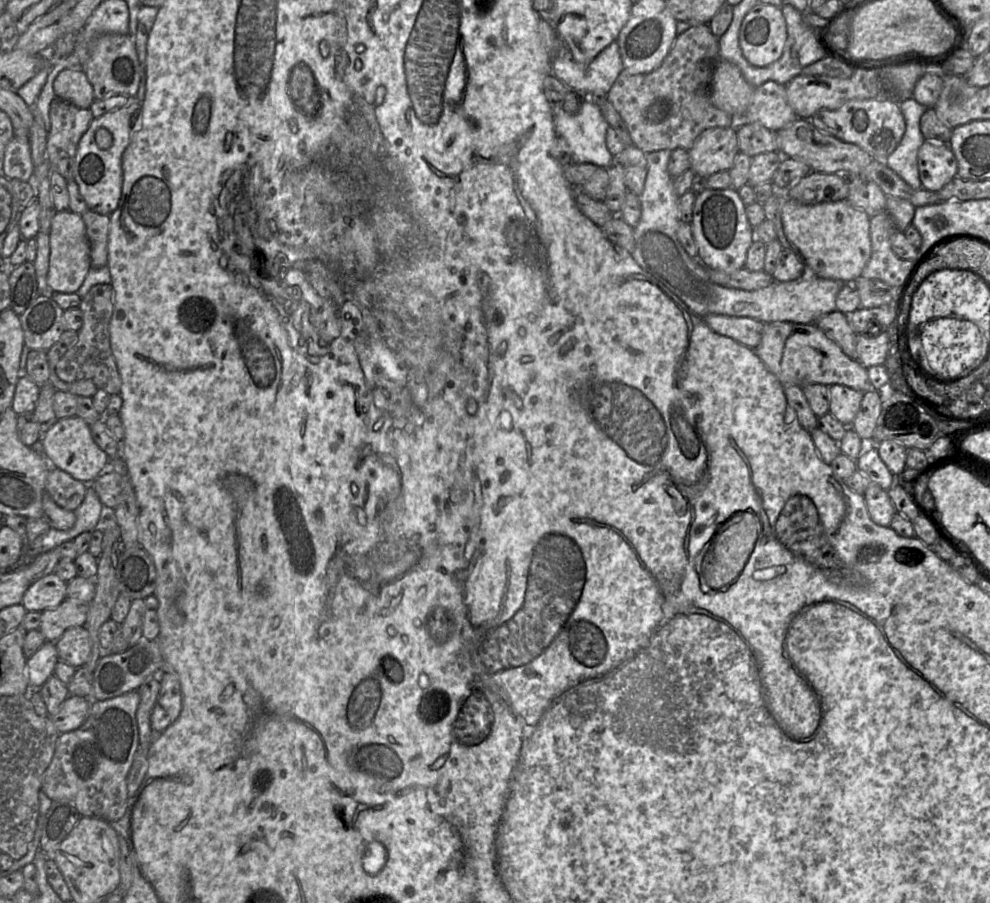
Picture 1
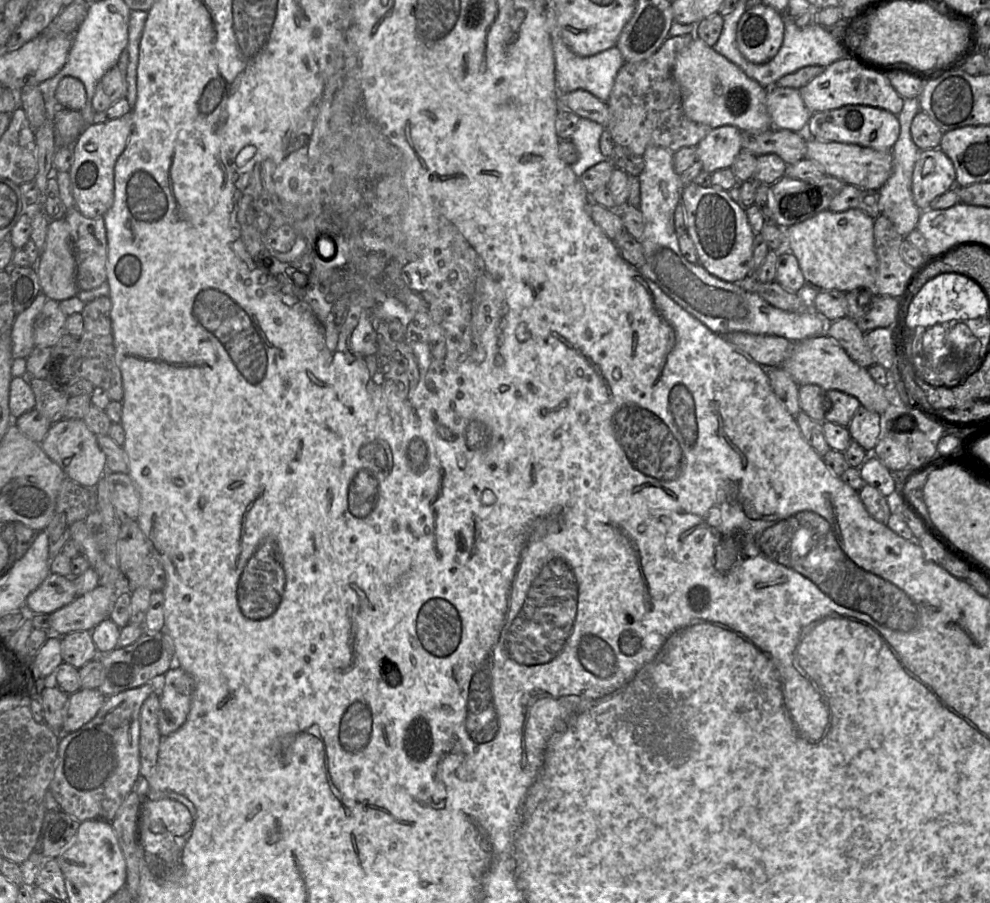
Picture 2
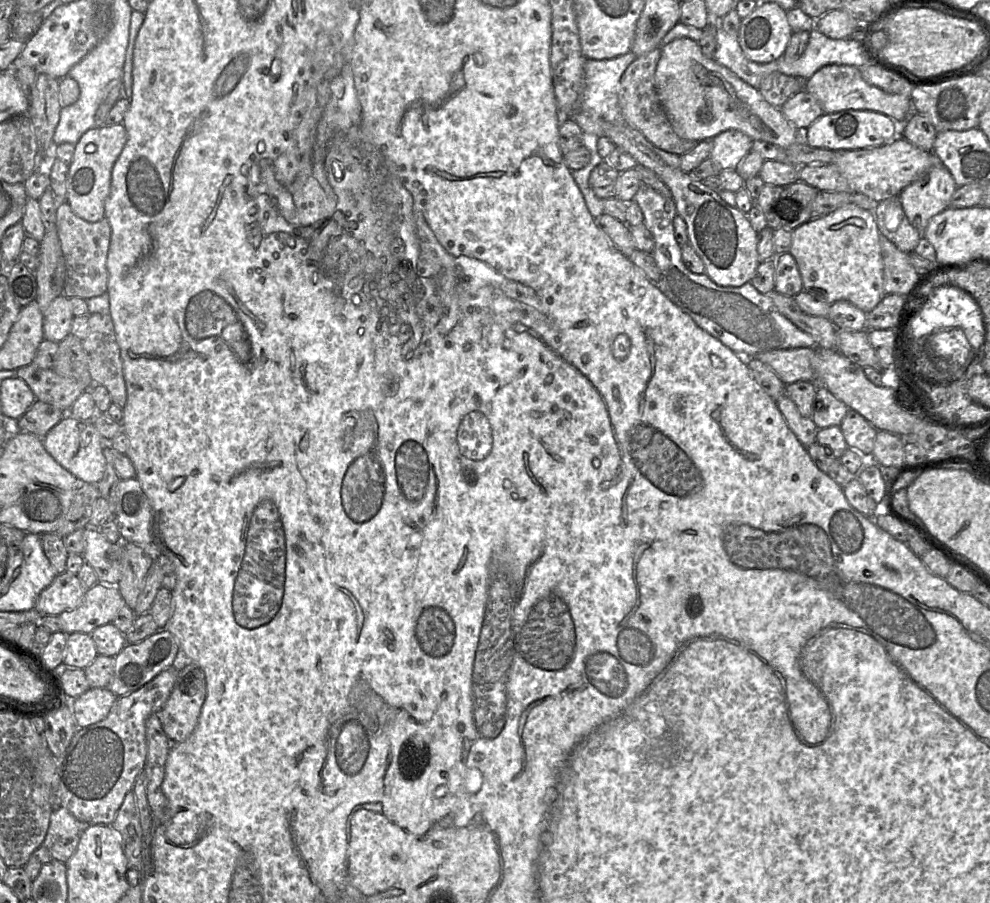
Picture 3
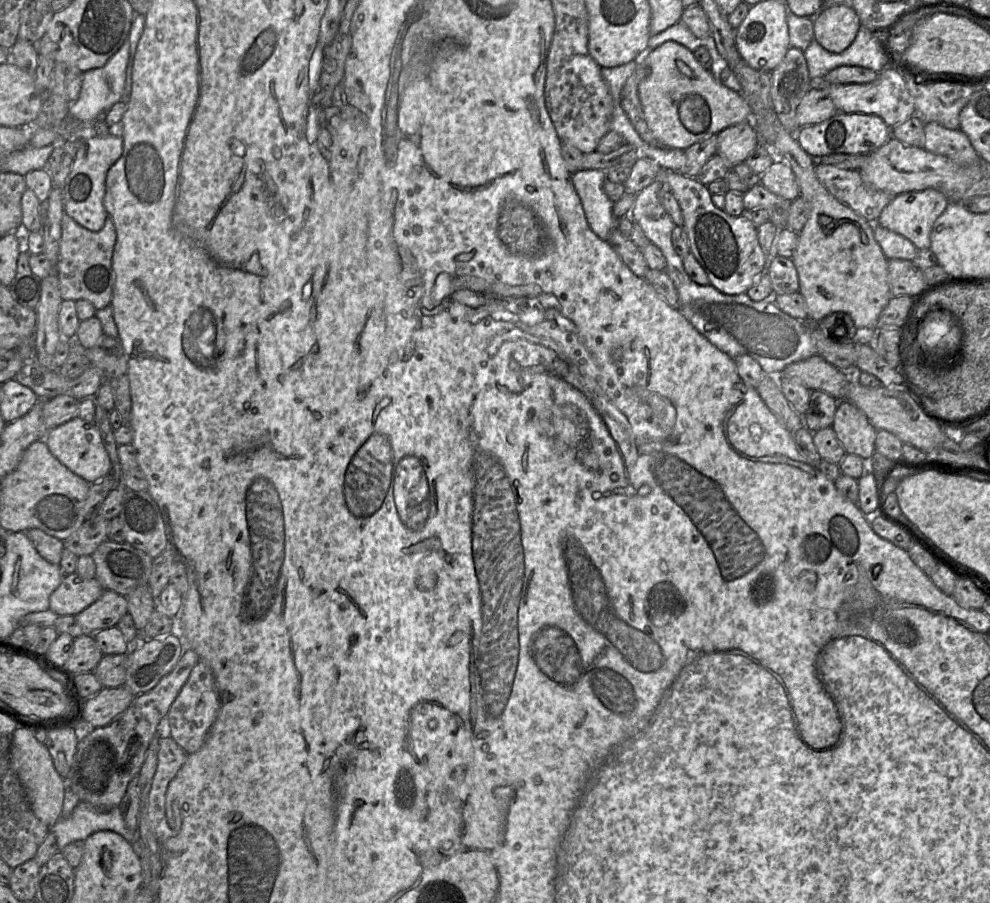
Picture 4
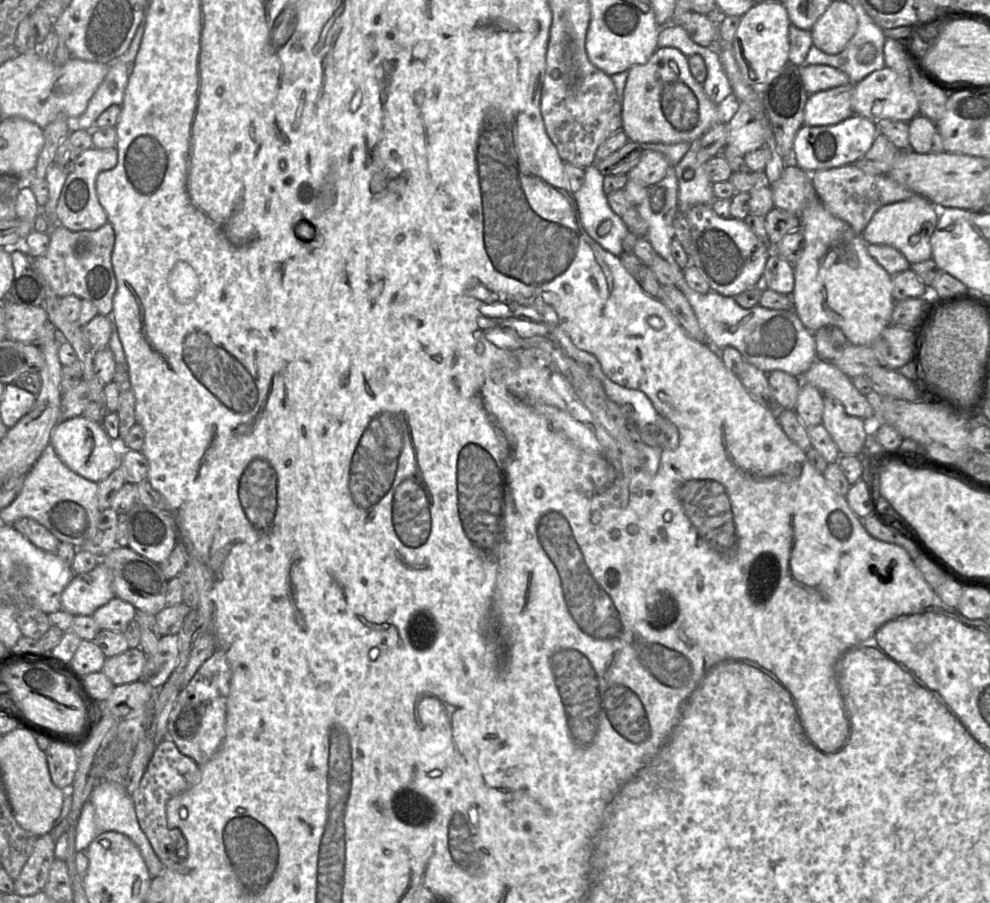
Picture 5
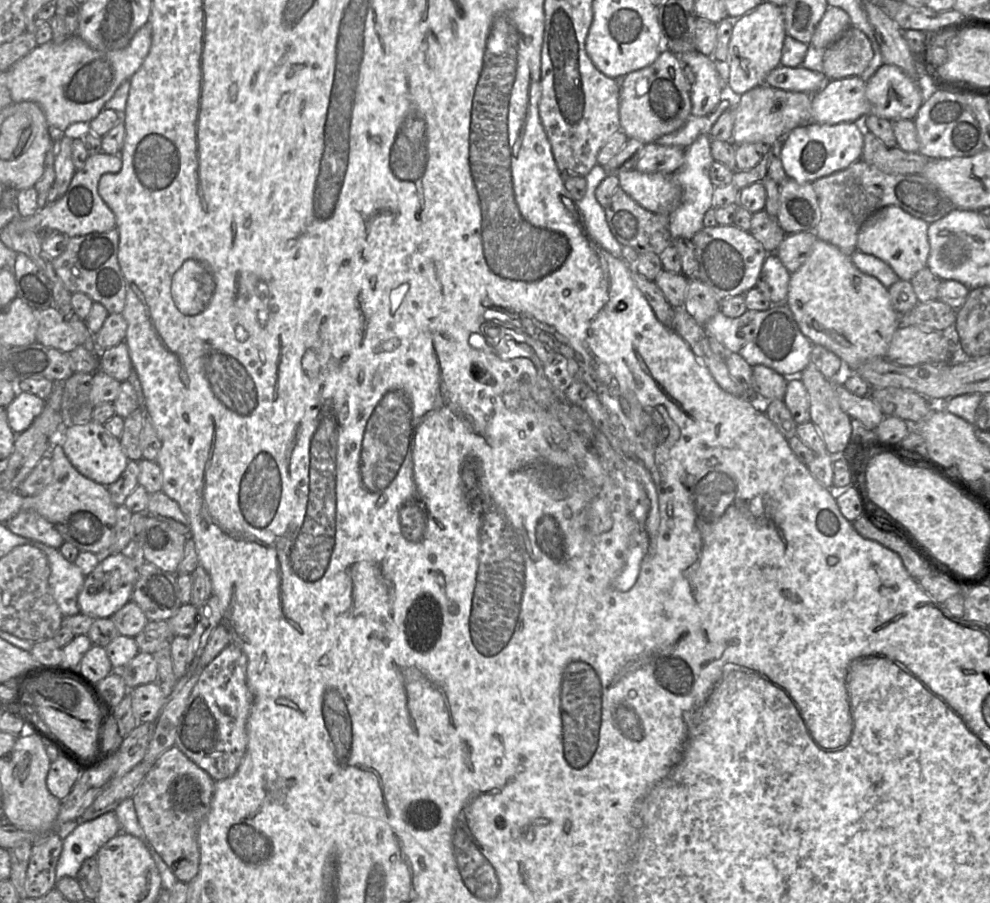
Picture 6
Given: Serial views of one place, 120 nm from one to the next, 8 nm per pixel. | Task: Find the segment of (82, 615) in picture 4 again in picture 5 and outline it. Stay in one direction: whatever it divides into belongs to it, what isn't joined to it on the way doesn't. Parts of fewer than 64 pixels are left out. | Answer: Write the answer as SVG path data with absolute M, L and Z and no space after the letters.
M115 596L108 603L99 607L93 613L92 618L101 630L123 633L135 618L136 612L133 605Z

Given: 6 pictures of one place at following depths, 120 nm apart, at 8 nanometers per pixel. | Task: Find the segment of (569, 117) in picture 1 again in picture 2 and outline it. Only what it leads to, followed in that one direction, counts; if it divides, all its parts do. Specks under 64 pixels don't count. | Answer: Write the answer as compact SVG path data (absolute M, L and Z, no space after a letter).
M580 118L571 141L579 151L578 160L570 165L573 172L580 177L588 168L606 160L601 153L599 140L605 127L586 118Z

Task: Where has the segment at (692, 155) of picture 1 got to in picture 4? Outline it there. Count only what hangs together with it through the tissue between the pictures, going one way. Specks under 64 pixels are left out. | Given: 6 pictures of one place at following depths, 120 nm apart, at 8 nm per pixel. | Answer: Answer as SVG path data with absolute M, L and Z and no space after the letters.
M751 121L731 125L717 134L718 152L731 169L744 163L759 146L759 139Z

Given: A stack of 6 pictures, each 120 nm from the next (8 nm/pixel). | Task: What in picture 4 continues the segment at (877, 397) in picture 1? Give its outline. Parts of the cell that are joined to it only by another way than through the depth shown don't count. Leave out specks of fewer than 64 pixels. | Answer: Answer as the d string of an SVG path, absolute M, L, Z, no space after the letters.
M839 401L832 429L846 451L868 461L875 450L877 429L850 401Z

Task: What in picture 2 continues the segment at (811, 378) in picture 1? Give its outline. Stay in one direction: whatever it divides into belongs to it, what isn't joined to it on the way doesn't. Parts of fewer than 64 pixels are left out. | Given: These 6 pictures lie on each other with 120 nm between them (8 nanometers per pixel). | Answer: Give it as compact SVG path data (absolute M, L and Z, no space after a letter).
M826 334L795 342L790 356L780 366L801 385L818 385L824 391L838 390L857 398L866 409L883 414L891 403L889 392L876 383L867 368L852 360L838 342Z

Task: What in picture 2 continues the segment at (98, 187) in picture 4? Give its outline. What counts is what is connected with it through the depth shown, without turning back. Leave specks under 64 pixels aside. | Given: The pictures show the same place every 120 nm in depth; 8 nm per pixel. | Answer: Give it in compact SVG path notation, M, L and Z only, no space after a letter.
M131 111L105 123L86 126L72 145L73 162L69 170L75 207L87 218L104 218L114 201L114 167L132 131Z

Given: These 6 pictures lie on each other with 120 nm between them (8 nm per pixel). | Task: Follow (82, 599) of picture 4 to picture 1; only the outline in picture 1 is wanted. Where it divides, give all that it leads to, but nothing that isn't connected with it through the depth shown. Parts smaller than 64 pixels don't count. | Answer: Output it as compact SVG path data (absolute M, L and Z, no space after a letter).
M54 572L34 582L24 593L21 604L28 612L55 608L67 598L67 582Z

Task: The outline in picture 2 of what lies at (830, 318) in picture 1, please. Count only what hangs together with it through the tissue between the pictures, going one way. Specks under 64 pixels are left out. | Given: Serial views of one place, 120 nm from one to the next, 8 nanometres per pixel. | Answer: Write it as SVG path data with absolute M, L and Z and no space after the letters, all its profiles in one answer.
M845 316L827 322L824 334L838 342L858 365L869 368L875 364L875 359L864 341L865 333L858 328L854 320Z

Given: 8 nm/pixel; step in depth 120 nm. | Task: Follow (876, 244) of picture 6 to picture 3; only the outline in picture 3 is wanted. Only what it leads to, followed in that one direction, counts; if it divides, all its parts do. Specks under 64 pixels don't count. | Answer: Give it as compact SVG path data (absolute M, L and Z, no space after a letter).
M939 164L931 167L899 193L903 211L920 238L924 238L930 219L950 207L956 188L949 170Z

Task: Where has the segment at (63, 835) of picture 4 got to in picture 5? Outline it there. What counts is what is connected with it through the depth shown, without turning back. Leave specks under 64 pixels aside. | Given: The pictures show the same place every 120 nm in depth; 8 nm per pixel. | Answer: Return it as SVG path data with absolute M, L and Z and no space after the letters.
M99 781L92 790L88 801L94 806L95 809L94 821L98 834L114 831L129 837L140 850L151 875L151 879L159 876L163 871L164 865L155 854L146 835L142 831L137 820L132 797L127 794L122 783Z

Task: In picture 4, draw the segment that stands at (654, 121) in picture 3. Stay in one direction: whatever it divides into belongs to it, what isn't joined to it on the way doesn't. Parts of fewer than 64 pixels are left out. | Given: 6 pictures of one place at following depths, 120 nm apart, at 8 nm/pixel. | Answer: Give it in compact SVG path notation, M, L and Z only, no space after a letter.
M636 65L621 91L621 106L640 137L655 147L664 147L653 135L647 125L638 95L640 81L644 78L644 66Z

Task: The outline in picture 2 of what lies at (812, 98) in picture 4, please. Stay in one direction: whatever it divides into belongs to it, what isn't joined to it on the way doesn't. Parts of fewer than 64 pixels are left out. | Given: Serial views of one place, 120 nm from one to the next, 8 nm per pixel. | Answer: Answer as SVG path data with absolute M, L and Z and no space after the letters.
M776 85L768 88L766 106L774 128L805 132L812 113L799 89Z

